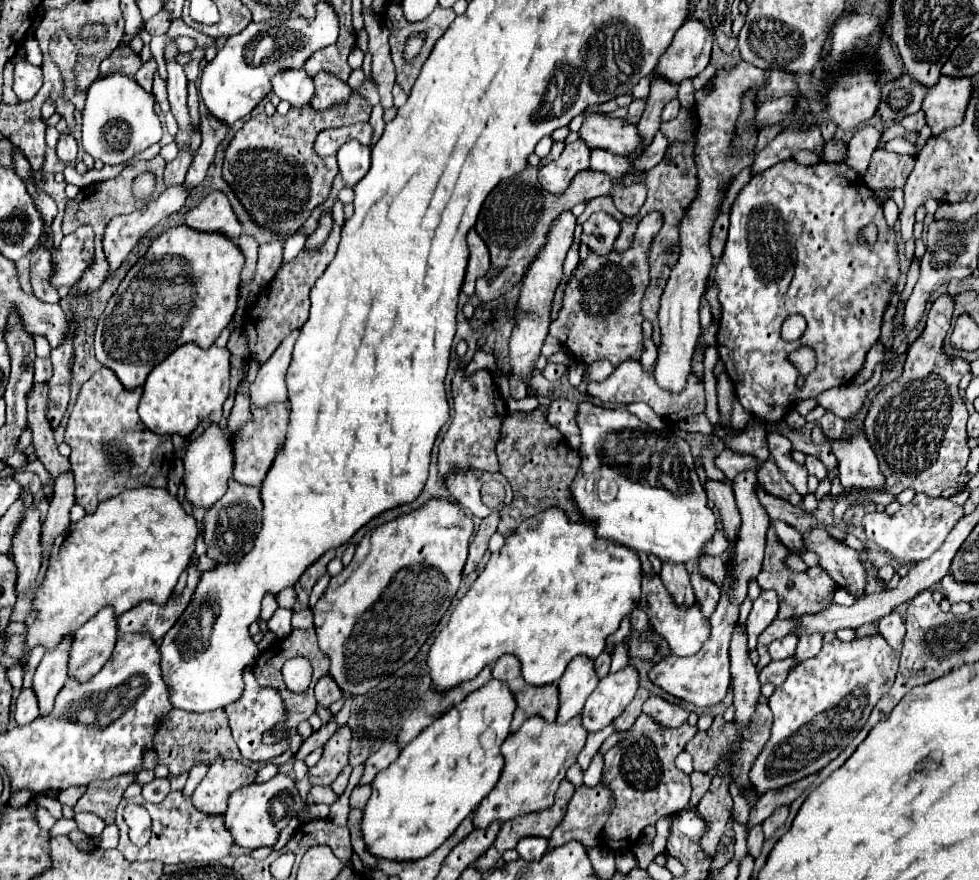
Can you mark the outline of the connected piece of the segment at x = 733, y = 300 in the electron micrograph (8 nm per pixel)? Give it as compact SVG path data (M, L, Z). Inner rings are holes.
M784 160L780 164L776 164L774 168L768 168L768 172L762 172L760 176L752 176L752 180L744 186L744 190L738 194L732 212L730 212L730 234L728 234L728 242L724 248L724 254L720 258L720 264L716 268L716 284L718 284L718 300L722 306L722 318L720 318L720 328L718 328L718 352L720 352L720 360L724 362L724 370L730 376L732 384L734 384L734 392L738 402L744 406L744 410L752 412L752 416L760 422L766 424L776 424L782 422L784 416L794 408L794 404L798 400L806 400L806 398L816 398L818 394L822 394L828 388L834 386L844 386L850 384L854 380L854 376L862 370L864 360L868 350L878 342L880 336L880 326L882 326L882 316L890 304L892 294L896 294L896 286L900 280L900 264L898 264L898 240L896 240L896 232L886 224L884 220L884 212L882 212L882 202L876 198L876 194L864 184L864 178L854 172L848 164L844 162L818 162L814 166L800 166L794 160ZM868 224L876 224L878 228L878 240L874 244L868 244L862 236L862 228ZM790 314L802 314L806 318L806 332L804 336L800 336L794 342L784 342L780 338L780 326L782 322L790 316ZM800 346L810 346L816 350L818 356L818 366L814 368L814 372L810 376L806 376L806 384L802 388L796 386L798 380L798 370L794 364L788 362L788 354L794 352Z

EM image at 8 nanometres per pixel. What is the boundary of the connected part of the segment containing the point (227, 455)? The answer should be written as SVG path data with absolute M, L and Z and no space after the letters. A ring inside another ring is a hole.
M240 383L236 391L234 408L230 412L228 418L228 426L220 428L220 426L208 426L204 430L204 434L200 434L198 438L194 438L186 450L184 456L184 488L186 488L186 500L192 506L198 508L210 508L216 500L220 500L220 496L224 496L226 486L228 486L228 478L232 476L232 432L244 424L250 416L250 401L246 397L246 393L240 392Z

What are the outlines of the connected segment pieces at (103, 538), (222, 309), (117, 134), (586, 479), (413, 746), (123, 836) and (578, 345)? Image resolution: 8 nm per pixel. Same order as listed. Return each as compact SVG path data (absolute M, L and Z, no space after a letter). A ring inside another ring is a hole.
M132 488L132 490L122 492L120 496L114 496L112 500L106 500L104 504L100 504L94 514L86 514L82 520L70 524L66 528L66 532L54 540L54 546L50 550L50 564L48 564L46 576L40 582L40 586L36 588L34 598L32 598L32 610L38 616L36 616L34 624L28 626L22 656L18 658L18 662L14 662L6 670L8 682L14 688L22 688L24 664L26 664L32 648L42 646L50 652L66 636L72 636L72 634L74 636L72 636L72 648L70 648L70 656L68 656L68 678L74 678L76 682L88 682L96 672L100 672L100 668L104 666L104 662L110 658L110 654L114 650L116 634L118 634L116 616L122 616L124 612L128 612L130 608L138 606L144 600L164 604L172 596L178 576L186 570L186 566L194 554L196 536L198 536L196 520L182 510L178 500L174 496L170 496L168 490L162 490L162 488Z
M174 226L156 240L152 240L148 252L128 270L126 278L122 280L98 320L94 336L98 362L110 368L126 390L134 390L144 384L154 366L158 366L170 352L174 352L184 342L192 342L200 348L212 346L220 332L234 318L242 264L242 252L224 236L192 232L192 228Z
M108 74L90 84L82 114L82 146L92 158L118 166L160 142L160 138L162 126L154 112L152 92L144 92L144 88L124 74Z
M590 402L580 404L580 470L574 478L570 492L576 508L582 512L586 524L596 524L594 532L598 538L616 540L634 552L656 554L660 560L690 562L702 556L702 548L712 540L716 532L716 514L706 506L706 492L698 480L690 446L684 438L678 438L672 428L652 430L638 416L630 414L626 408L604 410ZM602 478L614 482L614 496L604 496L600 490Z
M490 680L488 686L472 692L472 696L466 696L466 700L462 700L456 708L450 708L444 716L434 720L384 772L376 774L372 780L372 794L362 816L362 838L372 856L392 862L420 860L430 856L448 836L452 836L458 824L478 808L500 778L504 766L500 746L510 734L508 728L512 722L512 708L516 708L516 704L512 704L508 688L504 688L504 684L496 684L496 680Z
M170 792L166 796L166 800L160 804L150 804L142 798L134 798L134 800L140 802L152 818L152 838L150 838L148 846L144 846L144 848L138 848L130 842L126 822L122 820L122 810L132 800L124 798L116 812L116 826L120 828L118 850L124 854L126 860L158 860L162 864L180 864L186 860L216 862L230 854L230 848L234 844L232 844L232 836L228 836L228 830L224 828L224 818L222 816L200 816L200 812L196 812L196 808L192 808L192 804L190 804L192 800L184 798L182 792Z
M650 212L644 220L640 220L636 240L626 252L610 252L608 256L596 256L590 252L588 260L574 270L566 284L560 316L550 324L550 336L558 338L576 360L588 364L598 358L606 358L612 366L620 366L624 360L640 358L644 320L640 314L640 300L648 286L646 252L648 242L658 232L660 224L662 216L658 212Z

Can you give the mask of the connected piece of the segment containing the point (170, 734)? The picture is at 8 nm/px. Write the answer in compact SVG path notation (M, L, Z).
M222 708L212 710L212 712L202 712L202 714L184 712L184 710L172 710L172 712L164 714L160 718L160 724L154 734L154 750L158 754L158 762L166 764L170 768L172 776L190 772L190 768L194 764L200 764L200 762L214 764L216 760L238 760L238 762L250 766L252 770L260 770L264 766L264 764L254 764L254 762L248 762L246 758L242 758L232 732L230 732L226 712Z

